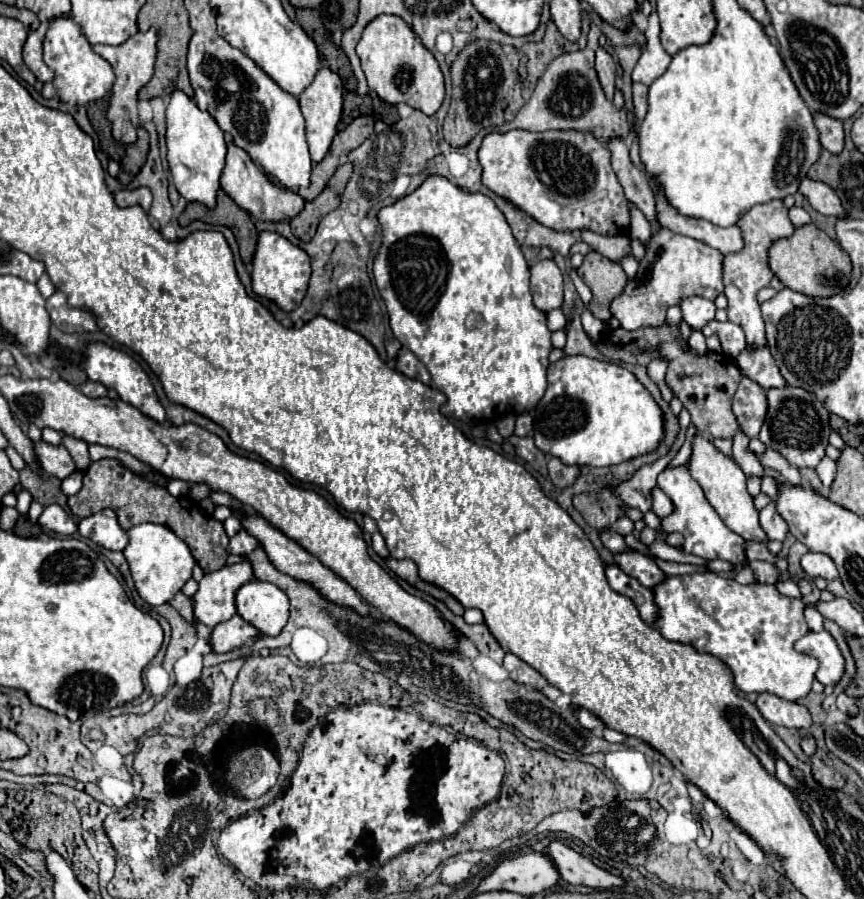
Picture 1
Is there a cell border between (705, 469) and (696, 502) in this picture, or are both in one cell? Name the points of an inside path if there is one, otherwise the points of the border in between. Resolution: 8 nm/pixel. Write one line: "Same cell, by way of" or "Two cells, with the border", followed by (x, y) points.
Two cells, with the border (687, 464), (691, 476), (698, 481), (700, 487), (704, 490), (710, 505), (720, 515), (722, 521), (734, 533), (740, 535)

